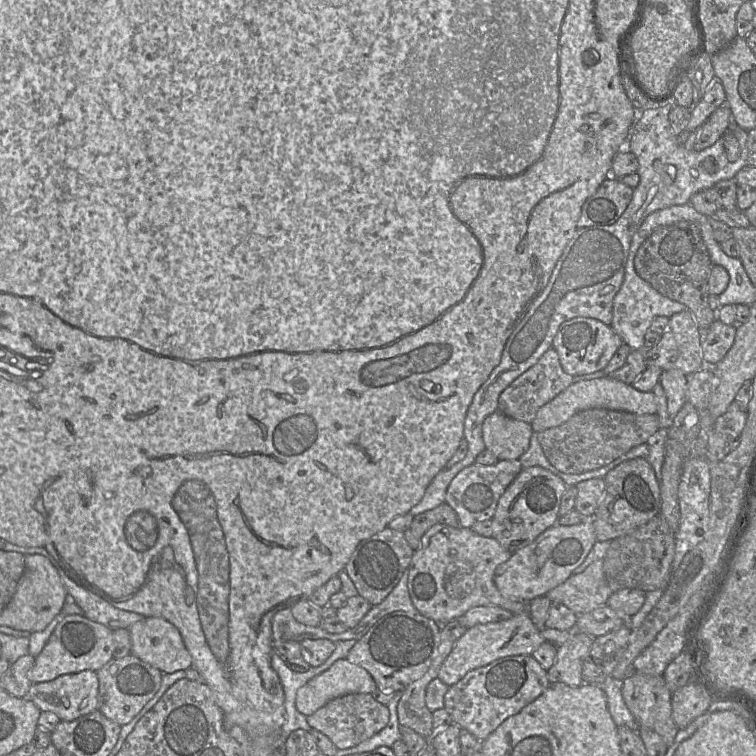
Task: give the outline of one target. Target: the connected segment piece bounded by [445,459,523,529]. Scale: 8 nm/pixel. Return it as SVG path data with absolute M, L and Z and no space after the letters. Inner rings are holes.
M517 459L490 466L474 463L461 470L449 484L445 498L445 503L455 511L460 527L470 529L477 522L492 519L500 497L522 469Z

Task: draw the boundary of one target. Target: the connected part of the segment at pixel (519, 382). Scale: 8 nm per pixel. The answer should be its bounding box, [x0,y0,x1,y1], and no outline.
[498,349,573,423]

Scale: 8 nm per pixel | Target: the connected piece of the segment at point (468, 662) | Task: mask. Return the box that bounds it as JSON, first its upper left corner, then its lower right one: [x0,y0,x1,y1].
[438,612,544,687]

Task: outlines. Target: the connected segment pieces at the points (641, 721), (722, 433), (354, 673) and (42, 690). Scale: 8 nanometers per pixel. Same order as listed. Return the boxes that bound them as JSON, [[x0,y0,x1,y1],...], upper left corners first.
[[619,672,679,747],[701,401,747,463],[295,658,376,716],[27,670,98,721]]

